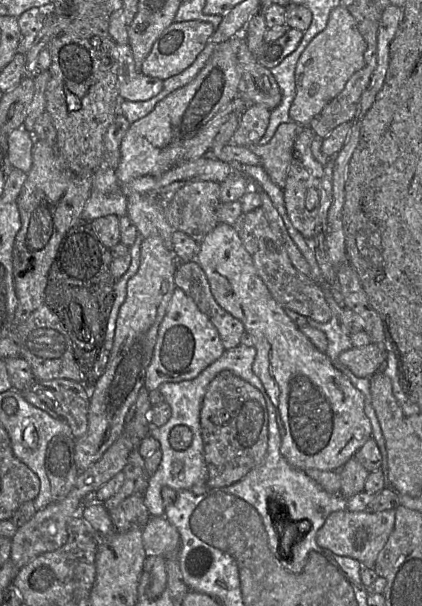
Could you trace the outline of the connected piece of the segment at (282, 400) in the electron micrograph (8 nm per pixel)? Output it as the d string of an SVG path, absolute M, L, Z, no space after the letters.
M218 223L217 226L200 243L200 250L196 261L204 271L216 302L227 312L239 319L246 333L250 334L255 341L256 358L253 363L253 372L261 380L269 398L271 399L275 411L277 424L281 435L281 453L284 458L296 469L306 471L318 469L324 471L339 471L356 452L372 437L372 427L369 418L364 411L364 394L358 390L349 378L330 360L325 352L318 350L314 344L302 333L300 328L288 316L286 310L281 307L272 297L268 288L259 277L252 257L243 246L239 235L232 225Z

